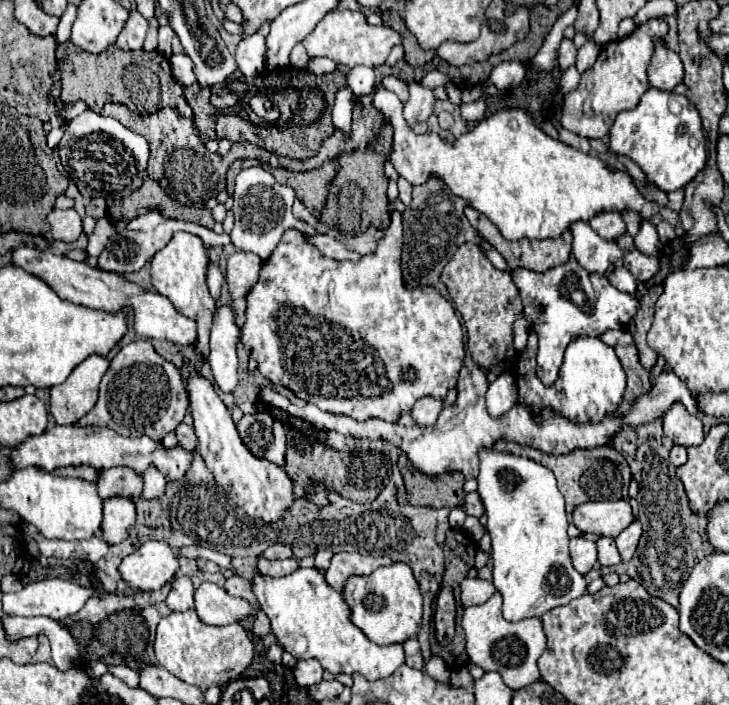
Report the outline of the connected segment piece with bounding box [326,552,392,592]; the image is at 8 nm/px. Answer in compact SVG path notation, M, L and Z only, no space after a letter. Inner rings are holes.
M340 552L334 554L332 564L326 570L326 580L334 590L344 592L344 584L350 576L368 576L376 568L388 564L392 564L388 556L362 556L358 552Z

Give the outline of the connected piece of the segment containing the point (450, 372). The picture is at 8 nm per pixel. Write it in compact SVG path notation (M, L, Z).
M392 210L390 218L392 218L390 226L386 230L378 230L380 244L378 244L376 252L368 254L368 256L362 256L358 262L328 260L328 258L320 256L320 252L316 252L316 248L312 248L312 244L308 244L308 240L304 240L304 236L300 236L298 230L288 230L282 236L280 244L276 246L276 250L272 252L272 256L264 262L264 266L260 270L260 280L256 282L256 286L248 294L248 308L246 308L246 324L244 324L242 344L248 348L250 358L256 360L258 370L262 372L262 376L272 380L274 384L286 386L300 400L316 404L324 412L344 412L344 414L352 416L354 420L368 420L372 416L372 418L382 418L386 422L396 422L402 414L408 414L410 408L414 406L414 402L422 396L434 396L438 400L444 400L448 390L456 386L458 372L462 368L462 358L464 358L462 328L460 328L460 322L456 318L456 312L454 312L452 304L446 298L442 298L434 288L424 288L422 284L412 288L412 290L406 288L406 278L412 278L412 276L404 274L402 266L400 266L400 240L402 240L400 212Z

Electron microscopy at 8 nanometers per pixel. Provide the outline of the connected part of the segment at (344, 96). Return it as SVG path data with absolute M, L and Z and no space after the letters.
M340 88L336 94L334 108L332 108L332 124L338 132L342 132L344 138L350 138L350 126L352 126L352 108L354 108L356 96L350 88Z

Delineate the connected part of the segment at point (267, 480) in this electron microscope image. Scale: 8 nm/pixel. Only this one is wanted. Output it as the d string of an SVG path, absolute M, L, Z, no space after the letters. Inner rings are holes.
M186 362L182 368L182 378L188 390L190 398L190 412L194 418L194 430L198 436L198 450L206 464L206 468L212 472L216 484L228 494L228 498L242 508L250 518L260 518L266 524L282 520L284 512L294 504L294 482L290 476L276 464L256 458L240 440L236 424L232 422L230 410L224 406L224 402L214 392L214 386L202 378L200 374L190 374L190 364Z

